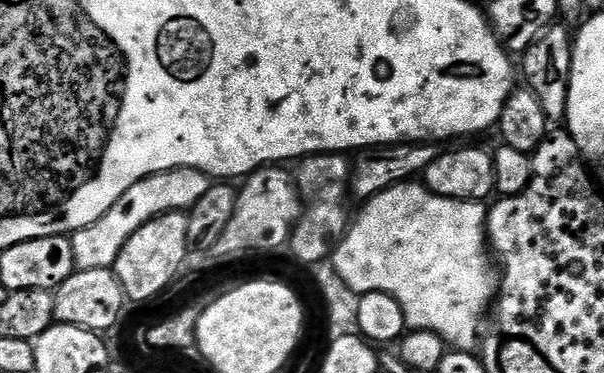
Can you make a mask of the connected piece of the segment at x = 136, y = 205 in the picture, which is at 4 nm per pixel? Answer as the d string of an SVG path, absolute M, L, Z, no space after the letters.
M174 168L168 172L146 176L144 180L137 182L129 190L125 190L125 194L121 194L121 198L113 202L113 206L96 224L90 224L70 233L71 259L74 260L76 269L111 268L117 254L121 254L127 239L137 234L141 226L170 212L186 213L211 189L212 183L212 177L192 168Z

